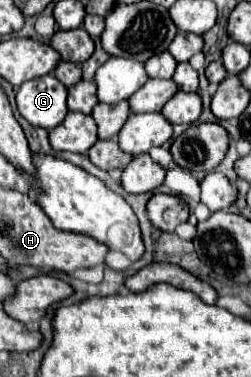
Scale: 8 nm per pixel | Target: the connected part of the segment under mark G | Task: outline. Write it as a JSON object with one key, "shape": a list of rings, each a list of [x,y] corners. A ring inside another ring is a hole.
{"shape":[[[55,75],[27,81],[17,89],[17,109],[35,127],[53,129],[67,115],[67,87]]]}

